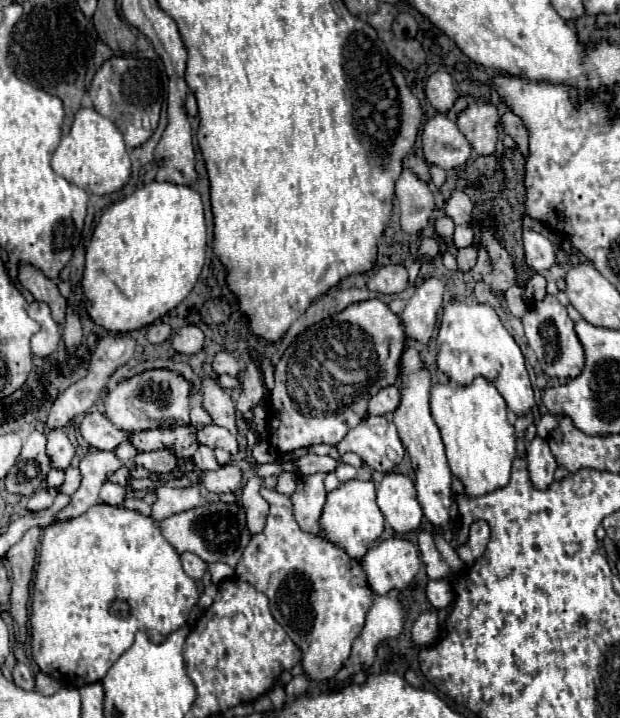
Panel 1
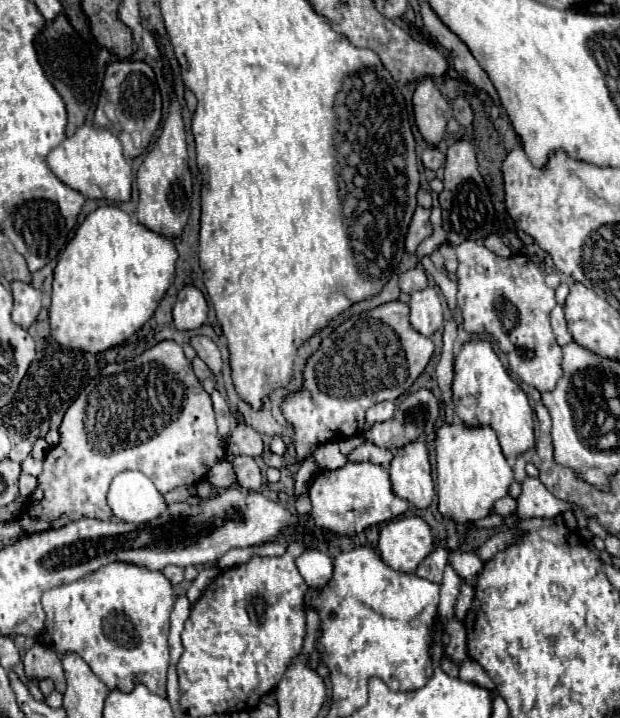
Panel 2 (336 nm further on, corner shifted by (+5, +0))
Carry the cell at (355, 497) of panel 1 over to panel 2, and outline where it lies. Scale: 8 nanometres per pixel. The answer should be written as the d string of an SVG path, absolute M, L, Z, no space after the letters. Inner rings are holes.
M346 463L336 471L322 471L310 485L312 521L318 529L344 537L354 537L374 523L390 521L402 515L410 505L392 493L388 471L372 463Z

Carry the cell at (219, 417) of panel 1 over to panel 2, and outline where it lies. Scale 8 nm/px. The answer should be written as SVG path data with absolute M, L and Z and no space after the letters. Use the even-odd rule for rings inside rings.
M238 423L230 433L230 441L228 441L226 451L228 451L228 455L256 457L256 455L264 453L264 441L262 441L260 433L256 433L250 425Z

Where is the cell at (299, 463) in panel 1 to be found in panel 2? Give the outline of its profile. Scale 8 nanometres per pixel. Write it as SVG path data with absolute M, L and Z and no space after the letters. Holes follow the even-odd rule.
M360 445L356 447L350 455L348 455L348 461L350 463L360 463L360 461L370 461L370 463L376 463L376 465L390 465L392 461L392 451L384 449L384 447L376 447L376 445Z

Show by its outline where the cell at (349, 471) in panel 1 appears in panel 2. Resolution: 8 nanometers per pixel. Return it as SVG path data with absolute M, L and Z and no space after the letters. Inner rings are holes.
M328 443L328 445L320 445L316 451L316 461L320 465L320 469L326 469L326 471L334 471L334 469L340 469L342 465L348 463L346 455L340 453L338 449L338 443Z

